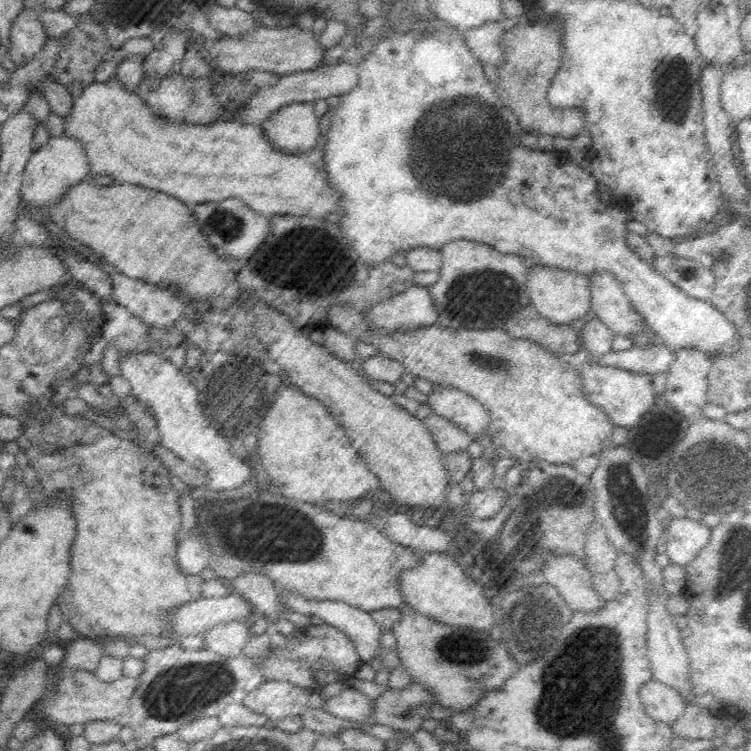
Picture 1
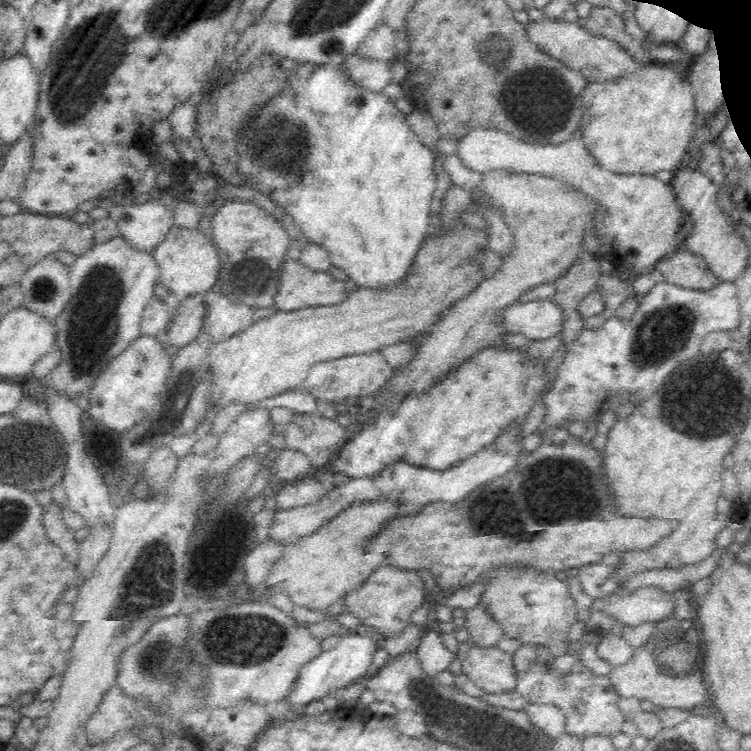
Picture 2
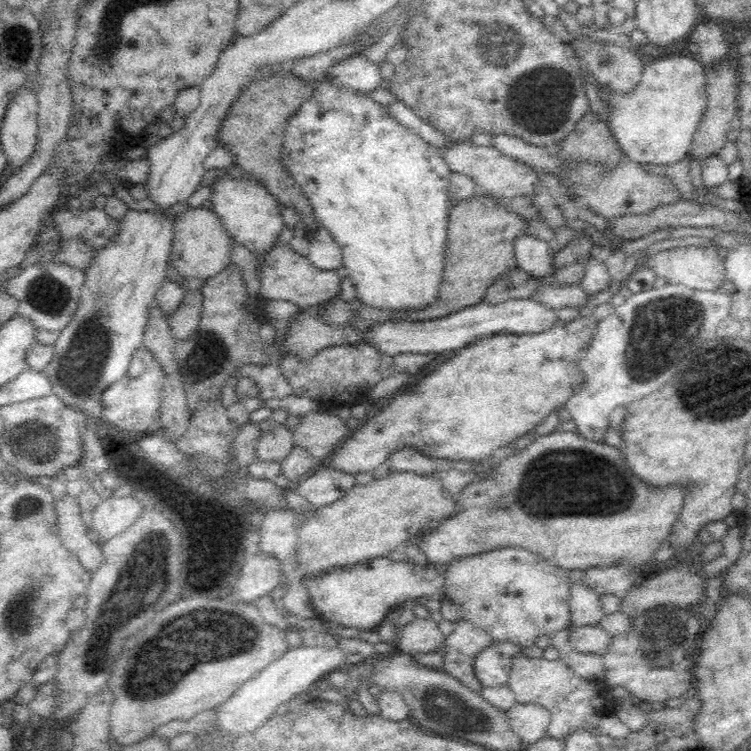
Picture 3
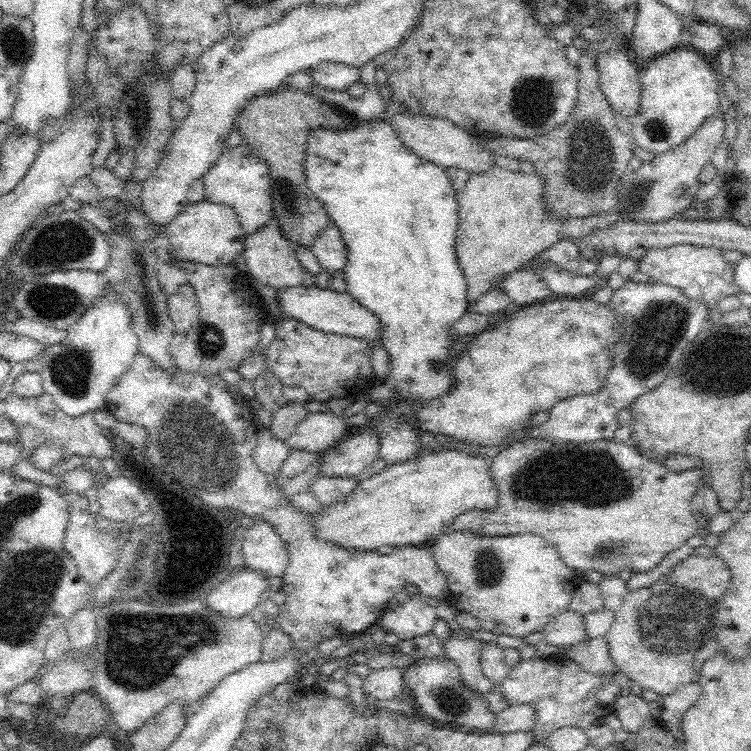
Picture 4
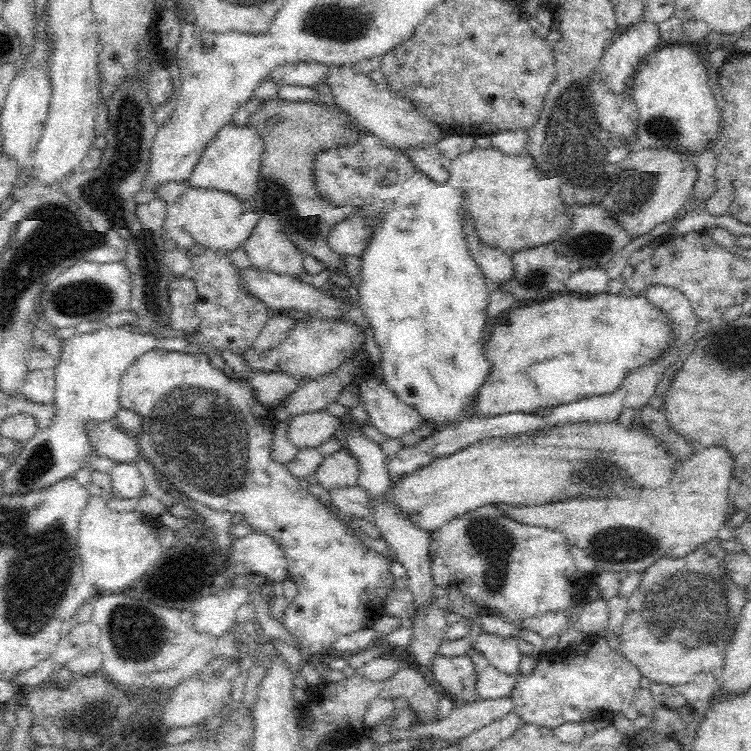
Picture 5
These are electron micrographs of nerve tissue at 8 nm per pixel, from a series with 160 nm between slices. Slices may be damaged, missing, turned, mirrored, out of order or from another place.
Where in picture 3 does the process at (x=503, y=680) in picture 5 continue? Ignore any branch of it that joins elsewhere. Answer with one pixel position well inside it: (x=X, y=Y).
(x=462, y=648)

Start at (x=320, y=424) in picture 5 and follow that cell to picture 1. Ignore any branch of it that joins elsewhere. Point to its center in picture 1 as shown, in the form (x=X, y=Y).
(x=448, y=439)

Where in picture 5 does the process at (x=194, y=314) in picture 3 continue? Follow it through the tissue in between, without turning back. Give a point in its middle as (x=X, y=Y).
(x=182, y=292)

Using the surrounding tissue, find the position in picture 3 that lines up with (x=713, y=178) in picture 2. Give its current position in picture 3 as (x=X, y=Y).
(x=722, y=177)

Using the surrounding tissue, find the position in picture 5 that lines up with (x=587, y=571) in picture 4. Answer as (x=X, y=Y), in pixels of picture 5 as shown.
(x=597, y=571)

